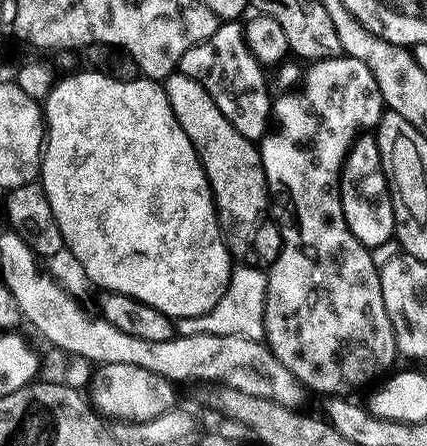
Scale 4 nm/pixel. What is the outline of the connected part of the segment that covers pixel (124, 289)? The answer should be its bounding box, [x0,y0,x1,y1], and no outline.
[38,70,234,320]

